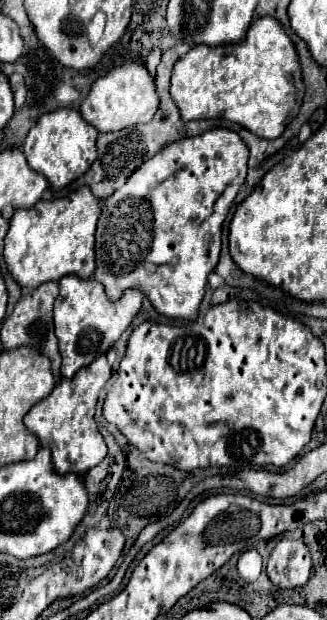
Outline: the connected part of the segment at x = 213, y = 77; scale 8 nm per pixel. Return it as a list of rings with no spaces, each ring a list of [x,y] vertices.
[[[271,16],[255,18],[243,42],[227,46],[199,44],[191,48],[183,58],[179,58],[179,62],[175,62],[171,74],[171,96],[177,108],[181,110],[183,122],[199,118],[225,118],[241,124],[251,134],[267,140],[273,140],[283,134],[287,124],[297,116],[299,106],[303,102],[303,94],[305,86],[301,80],[301,66],[295,48],[279,26],[279,22]]]

